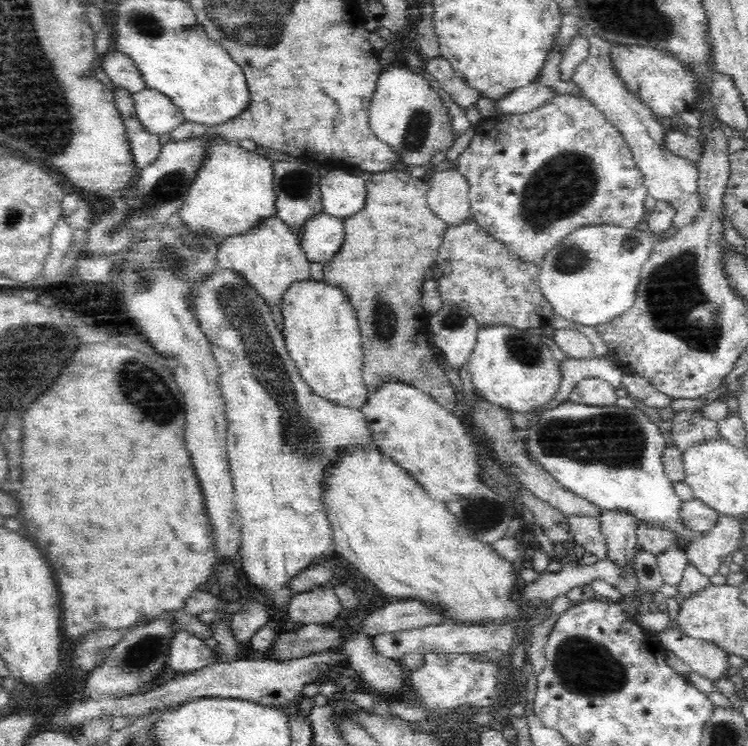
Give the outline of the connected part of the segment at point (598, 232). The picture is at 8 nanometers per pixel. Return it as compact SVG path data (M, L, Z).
M616 225L577 228L546 253L539 285L555 313L584 326L598 326L632 308L643 264L656 242L648 230Z

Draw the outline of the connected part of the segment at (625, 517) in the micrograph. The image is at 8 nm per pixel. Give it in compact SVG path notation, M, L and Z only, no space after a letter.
M622 510L603 511L601 518L601 532L608 547L608 559L618 563L620 567L627 567L635 560L637 552L636 516Z

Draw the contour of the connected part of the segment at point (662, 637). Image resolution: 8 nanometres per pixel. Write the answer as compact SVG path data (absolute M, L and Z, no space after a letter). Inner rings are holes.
M678 626L656 633L656 636L667 651L674 652L692 669L692 673L715 681L722 678L730 668L727 652L708 640L684 634Z

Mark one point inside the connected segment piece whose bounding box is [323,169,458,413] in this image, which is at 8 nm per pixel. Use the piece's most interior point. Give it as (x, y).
(389, 245)

